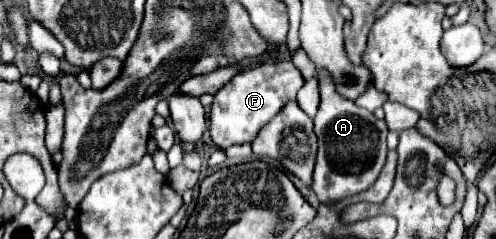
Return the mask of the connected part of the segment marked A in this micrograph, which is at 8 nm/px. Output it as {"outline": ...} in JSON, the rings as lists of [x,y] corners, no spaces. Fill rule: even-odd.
{"outline":[[[327,71],[319,73],[319,91],[321,105],[315,115],[319,153],[311,187],[321,203],[335,205],[349,195],[369,189],[377,181],[387,159],[387,125],[383,119],[375,119],[373,113],[357,107],[351,99],[343,97]]]}

